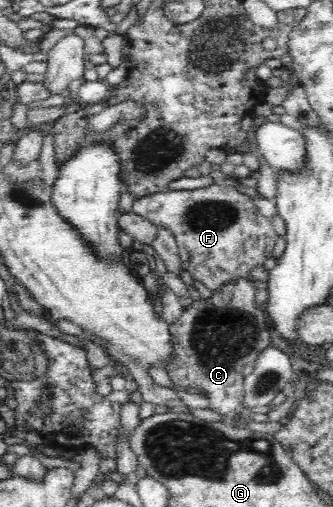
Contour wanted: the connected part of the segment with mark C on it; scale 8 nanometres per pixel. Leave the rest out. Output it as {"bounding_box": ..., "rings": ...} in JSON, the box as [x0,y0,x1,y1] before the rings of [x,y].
{"bounding_box":[166,276,272,417],"rings":[[[238,276],[220,284],[208,299],[198,299],[190,307],[183,309],[183,313],[169,325],[174,340],[174,352],[178,357],[170,365],[166,365],[166,372],[177,386],[204,393],[208,398],[208,409],[230,417],[238,411],[244,397],[244,367],[253,364],[263,351],[272,345],[272,327],[268,314],[254,303],[256,295],[255,280],[251,276]]]}

